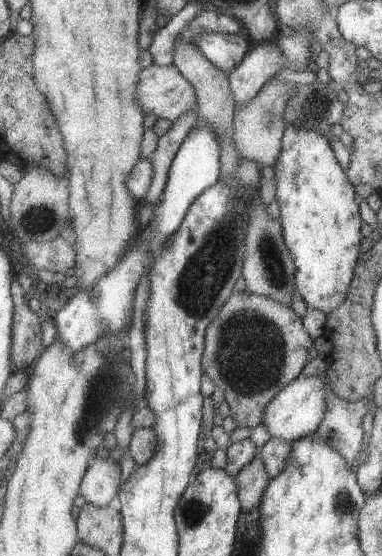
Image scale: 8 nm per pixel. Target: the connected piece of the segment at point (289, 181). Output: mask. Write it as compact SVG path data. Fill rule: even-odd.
M286 123L281 137L281 152L272 166L275 178L275 200L280 209L280 225L284 245L295 267L294 286L301 300L311 309L329 314L348 293L357 259L360 257L362 220L356 205L354 188L338 165L329 141L322 134Z

